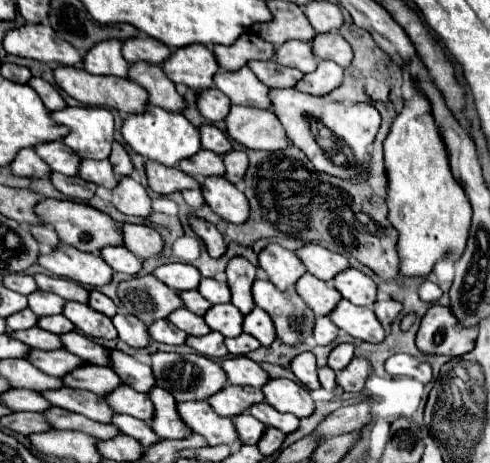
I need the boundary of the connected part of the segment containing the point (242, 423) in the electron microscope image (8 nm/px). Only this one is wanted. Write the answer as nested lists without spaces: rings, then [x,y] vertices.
[[[249,412],[239,414],[237,418],[233,418],[233,422],[237,426],[237,434],[239,434],[243,444],[257,444],[259,438],[267,430],[267,426],[263,422],[259,422],[255,416],[251,416]]]

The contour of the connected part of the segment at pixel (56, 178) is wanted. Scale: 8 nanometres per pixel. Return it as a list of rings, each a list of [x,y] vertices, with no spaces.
[[[57,172],[51,174],[51,182],[67,198],[79,198],[79,200],[93,198],[95,188],[97,188],[95,184],[85,182],[83,178],[69,178],[69,176],[63,176],[63,174],[57,174]]]

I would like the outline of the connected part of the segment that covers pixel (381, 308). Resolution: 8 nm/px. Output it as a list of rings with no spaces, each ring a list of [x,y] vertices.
[[[379,300],[379,302],[373,304],[373,312],[377,314],[379,322],[385,328],[389,328],[395,322],[395,318],[401,314],[401,310],[403,310],[403,304],[397,302],[397,300],[385,300],[385,302]]]

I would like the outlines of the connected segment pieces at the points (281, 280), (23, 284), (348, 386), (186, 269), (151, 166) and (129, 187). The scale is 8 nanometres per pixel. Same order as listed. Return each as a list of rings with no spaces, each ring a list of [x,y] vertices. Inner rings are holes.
[[[269,244],[259,254],[259,266],[265,270],[269,280],[279,290],[287,290],[289,286],[295,286],[297,280],[307,272],[305,264],[299,260],[295,252],[285,250],[277,244]]]
[[[9,274],[9,276],[5,276],[3,286],[7,286],[7,288],[13,290],[13,292],[25,294],[25,296],[29,296],[31,292],[37,290],[35,278],[33,278],[33,276],[27,276],[27,274]]]
[[[359,356],[359,358],[353,358],[345,370],[337,372],[337,382],[345,392],[361,392],[365,388],[369,372],[371,372],[369,360]]]
[[[183,262],[159,266],[153,274],[161,282],[165,282],[169,288],[179,290],[179,292],[183,292],[183,290],[197,290],[199,280],[201,280],[201,272],[195,266],[183,264]]]
[[[147,162],[145,170],[147,170],[149,188],[159,196],[169,196],[173,192],[199,190],[201,188],[201,184],[193,176],[181,172],[179,168],[169,170],[167,166],[161,166],[159,162]]]
[[[121,178],[121,182],[113,190],[113,206],[123,214],[141,218],[149,218],[153,212],[147,190],[135,178]]]

